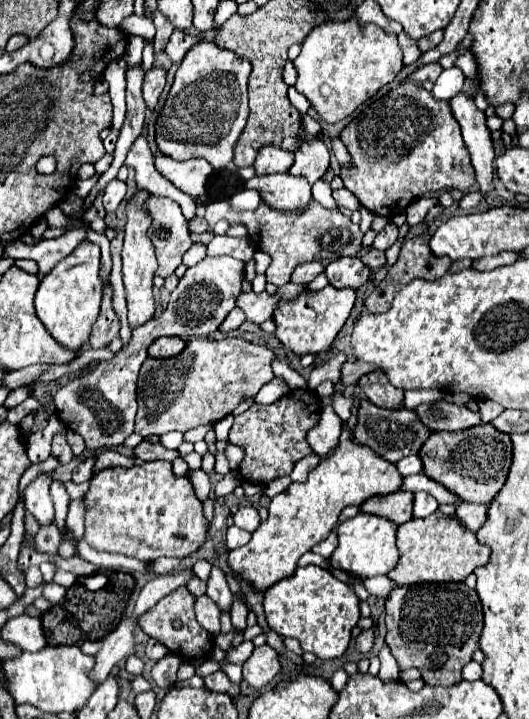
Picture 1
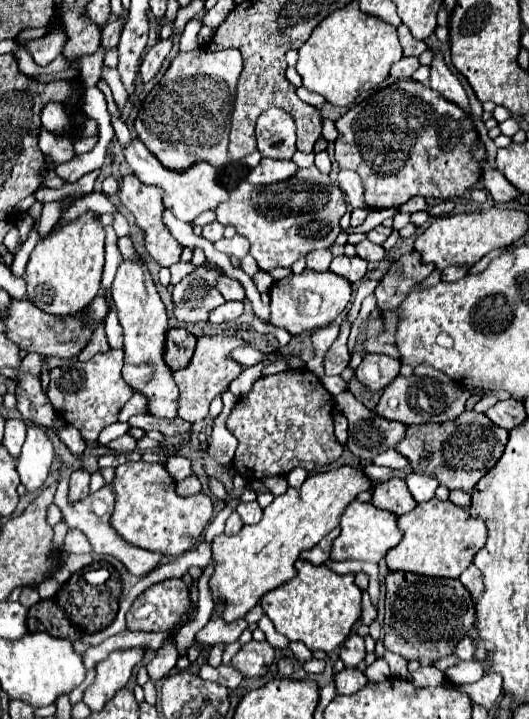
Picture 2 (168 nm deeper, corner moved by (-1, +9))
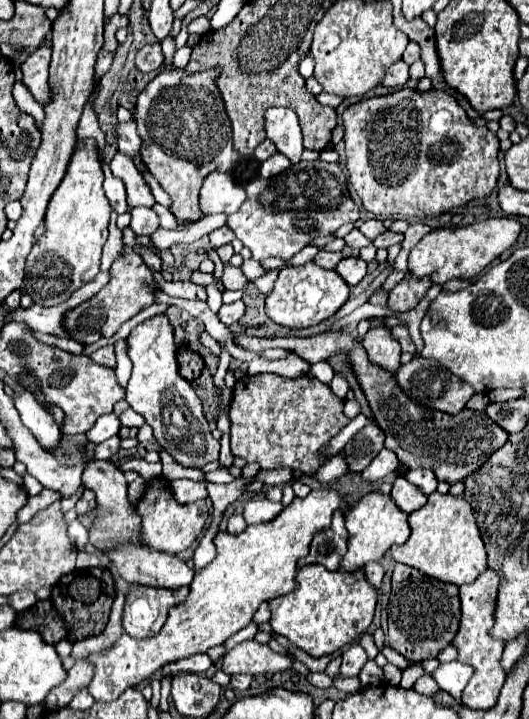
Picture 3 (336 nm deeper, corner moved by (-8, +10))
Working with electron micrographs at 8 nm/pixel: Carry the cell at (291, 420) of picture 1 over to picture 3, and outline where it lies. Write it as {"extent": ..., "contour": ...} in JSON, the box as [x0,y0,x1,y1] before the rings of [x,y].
{"extent":[228,373,350,475],"contour":[[[272,373],[244,375],[236,381],[228,409],[230,449],[234,457],[246,463],[258,463],[262,469],[290,467],[310,475],[326,461],[318,455],[318,449],[350,421],[342,413],[342,407],[344,401],[314,377],[284,379]]]}

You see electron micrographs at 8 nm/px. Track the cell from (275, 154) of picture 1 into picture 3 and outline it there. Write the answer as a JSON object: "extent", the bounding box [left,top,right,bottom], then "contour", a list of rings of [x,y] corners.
{"extent":[266,107,304,163],"contour":[[[272,107],[266,111],[266,135],[274,141],[280,153],[284,153],[292,163],[300,161],[304,151],[302,133],[296,113],[284,107]]]}

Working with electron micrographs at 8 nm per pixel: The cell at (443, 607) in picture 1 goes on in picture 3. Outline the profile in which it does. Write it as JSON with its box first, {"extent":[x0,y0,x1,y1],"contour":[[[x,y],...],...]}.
{"extent":[386,563,460,663],"contour":[[[396,563],[392,575],[392,593],[388,603],[388,633],[386,645],[404,655],[412,663],[436,657],[450,645],[460,625],[458,587],[428,577],[414,567]]]}

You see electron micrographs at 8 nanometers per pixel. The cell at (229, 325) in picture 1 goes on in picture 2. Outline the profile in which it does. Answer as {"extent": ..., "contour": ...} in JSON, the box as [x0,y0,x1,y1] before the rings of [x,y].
{"extent":[209,302,243,324],"contour":[[[225,302],[223,306],[215,308],[209,316],[209,322],[213,324],[223,324],[239,318],[243,314],[243,302]]]}

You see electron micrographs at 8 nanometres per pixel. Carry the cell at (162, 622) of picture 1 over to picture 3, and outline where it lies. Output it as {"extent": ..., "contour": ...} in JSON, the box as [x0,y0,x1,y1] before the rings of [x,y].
{"extent":[122,585,188,639],"contour":[[[130,585],[122,615],[124,631],[136,639],[156,635],[166,623],[168,609],[184,601],[186,595],[188,595],[188,587],[152,589],[142,585]]]}

